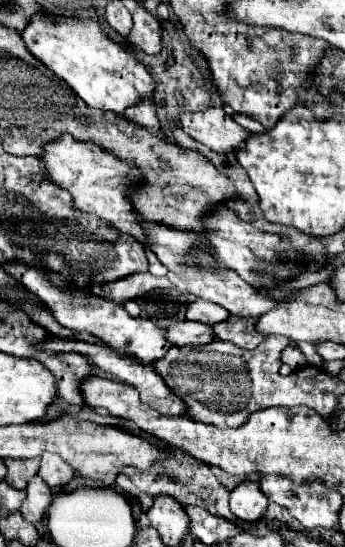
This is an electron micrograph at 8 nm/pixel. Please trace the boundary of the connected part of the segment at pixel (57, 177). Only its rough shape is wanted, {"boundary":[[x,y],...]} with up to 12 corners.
{"boundary":[[76,143],[44,145],[48,177],[76,207],[144,243],[124,189],[132,163]]}

